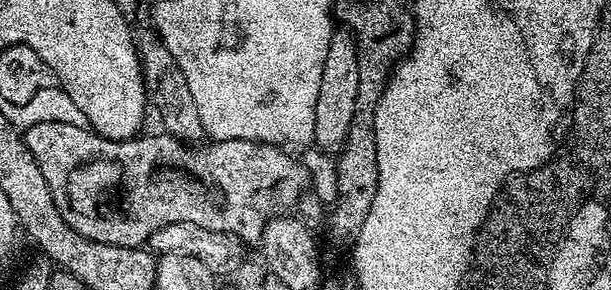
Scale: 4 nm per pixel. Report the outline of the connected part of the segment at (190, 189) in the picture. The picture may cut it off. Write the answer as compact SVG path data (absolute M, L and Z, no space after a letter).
M40 121L25 128L24 138L32 157L36 157L36 165L40 165L40 173L44 173L44 181L52 191L52 201L60 217L64 217L76 233L97 243L117 247L142 247L156 229L164 229L164 225L173 225L175 221L188 221L191 225L200 225L200 229L232 233L247 245L258 245L270 220L279 214L278 207L290 209L311 186L302 162L272 143L220 139L207 142L207 147L198 147L202 145L187 145L174 135L146 134L132 139L106 139L80 123Z

